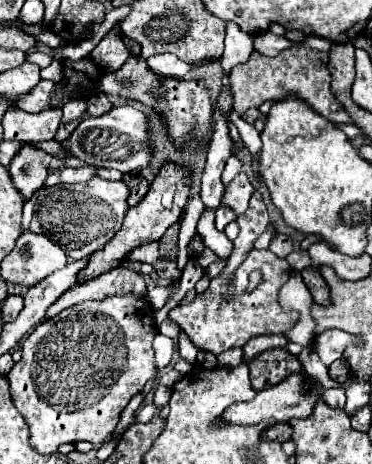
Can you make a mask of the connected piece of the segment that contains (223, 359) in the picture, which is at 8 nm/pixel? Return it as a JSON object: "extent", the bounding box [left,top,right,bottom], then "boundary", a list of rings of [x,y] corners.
{"extent":[218,350,242,366],"boundary":[[[230,350],[218,354],[218,366],[238,366],[242,364],[242,350]]]}

